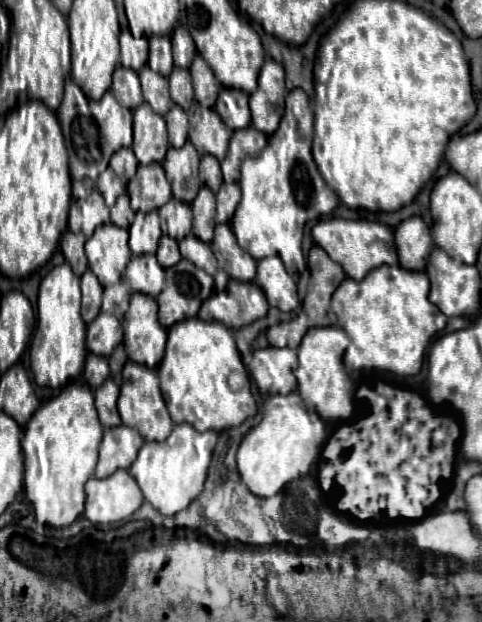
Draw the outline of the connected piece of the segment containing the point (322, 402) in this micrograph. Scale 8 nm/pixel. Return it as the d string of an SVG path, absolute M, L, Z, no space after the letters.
M336 323L334 326L310 328L298 348L298 368L294 376L298 378L298 394L306 406L312 406L322 420L346 420L354 410L354 386L342 364L342 356L350 338Z

